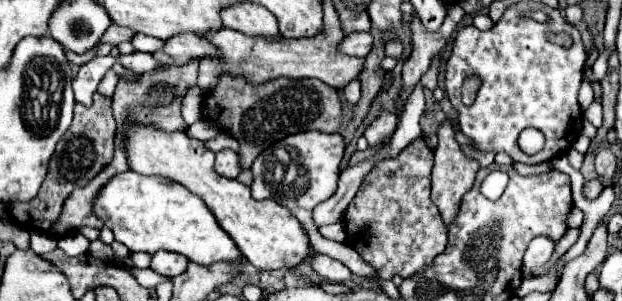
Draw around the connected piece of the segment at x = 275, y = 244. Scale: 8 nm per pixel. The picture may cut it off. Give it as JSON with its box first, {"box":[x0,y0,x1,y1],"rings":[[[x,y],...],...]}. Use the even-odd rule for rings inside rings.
{"box":[126,124,310,270],"rings":[[[132,124],[126,132],[126,154],[134,172],[162,176],[200,196],[252,266],[260,270],[296,268],[310,256],[310,240],[298,218],[294,218],[292,212],[276,200],[254,200],[250,196],[250,188],[238,180],[218,176],[214,170],[214,152],[206,152],[202,142],[186,136],[186,132],[168,134],[158,132],[156,128]]]}

